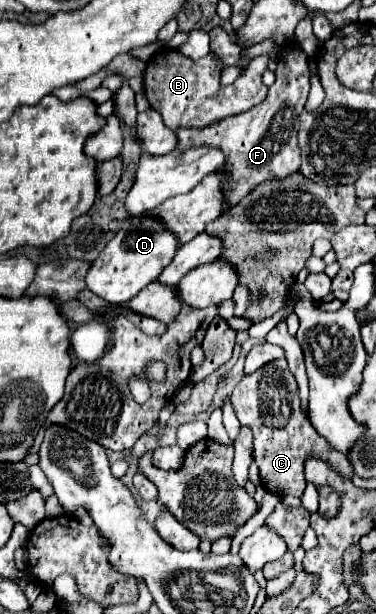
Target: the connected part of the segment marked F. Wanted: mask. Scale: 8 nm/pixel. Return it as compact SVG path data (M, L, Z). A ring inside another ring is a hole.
M288 40L278 52L276 82L268 88L266 98L248 112L216 120L204 128L178 128L176 130L176 150L212 146L224 152L222 170L228 180L224 184L224 212L236 206L248 192L266 180L280 180L294 174L300 168L300 150L298 150L298 116L306 104L310 90L310 72L308 58L304 50Z

